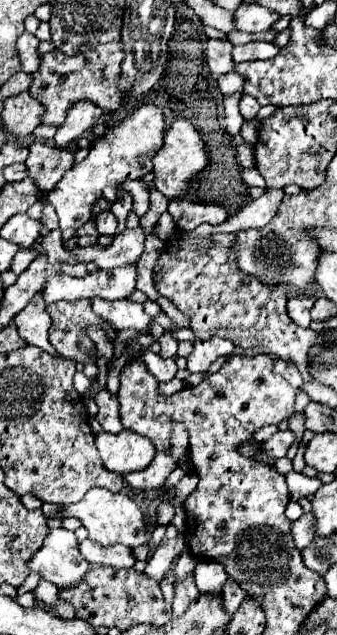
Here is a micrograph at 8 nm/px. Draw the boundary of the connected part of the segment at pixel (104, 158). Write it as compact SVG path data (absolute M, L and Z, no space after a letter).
M140 105L132 115L108 131L88 153L82 163L76 163L46 195L50 205L60 205L60 231L62 239L68 241L78 227L90 221L90 209L102 199L102 191L110 185L124 183L130 179L142 179L142 175L152 171L152 157L164 143L164 115L156 105Z

